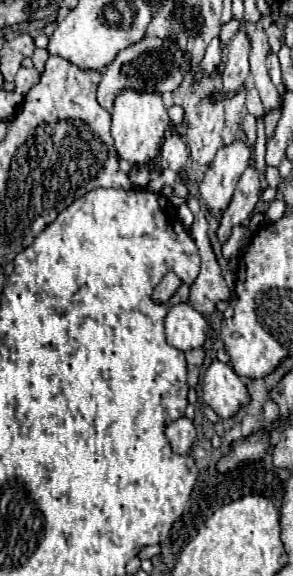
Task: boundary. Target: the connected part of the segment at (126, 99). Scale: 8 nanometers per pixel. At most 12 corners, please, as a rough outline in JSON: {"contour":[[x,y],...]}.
{"contour":[[122,89],[112,109],[118,155],[146,165],[170,119],[160,93]]}

